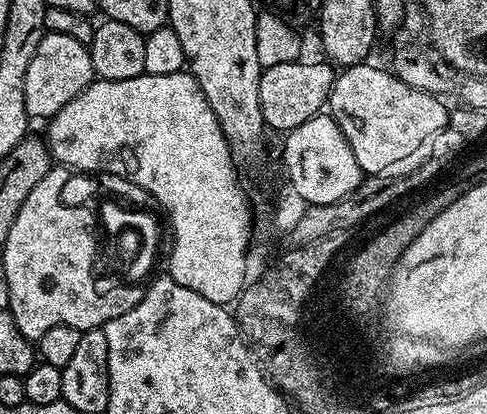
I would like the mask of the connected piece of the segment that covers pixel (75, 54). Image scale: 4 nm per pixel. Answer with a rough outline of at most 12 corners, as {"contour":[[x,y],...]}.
{"contour":[[47,31],[25,109],[50,120],[96,78],[88,44]]}

